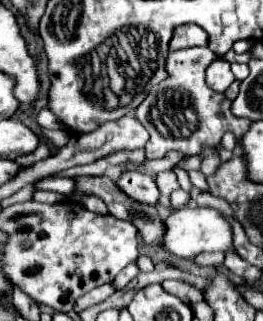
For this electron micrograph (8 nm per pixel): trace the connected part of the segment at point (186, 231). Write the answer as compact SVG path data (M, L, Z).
M184 207L174 211L166 221L166 233L164 233L164 251L180 257L180 259L194 259L200 253L206 251L234 251L232 245L232 227L222 217L222 213L214 209L202 209L202 207Z

